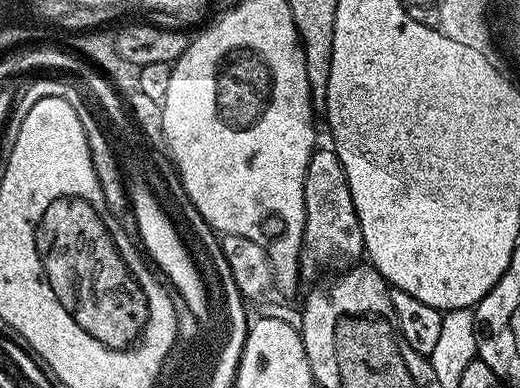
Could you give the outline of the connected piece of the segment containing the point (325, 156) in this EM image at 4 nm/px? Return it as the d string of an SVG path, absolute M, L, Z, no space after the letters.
M317 146L306 165L304 208L306 225L300 246L300 274L305 280L323 271L347 268L359 260L356 259L359 255L361 258L365 254L362 229L354 209L354 197L350 197L350 185L346 181L346 169L342 169L342 161L331 146Z

